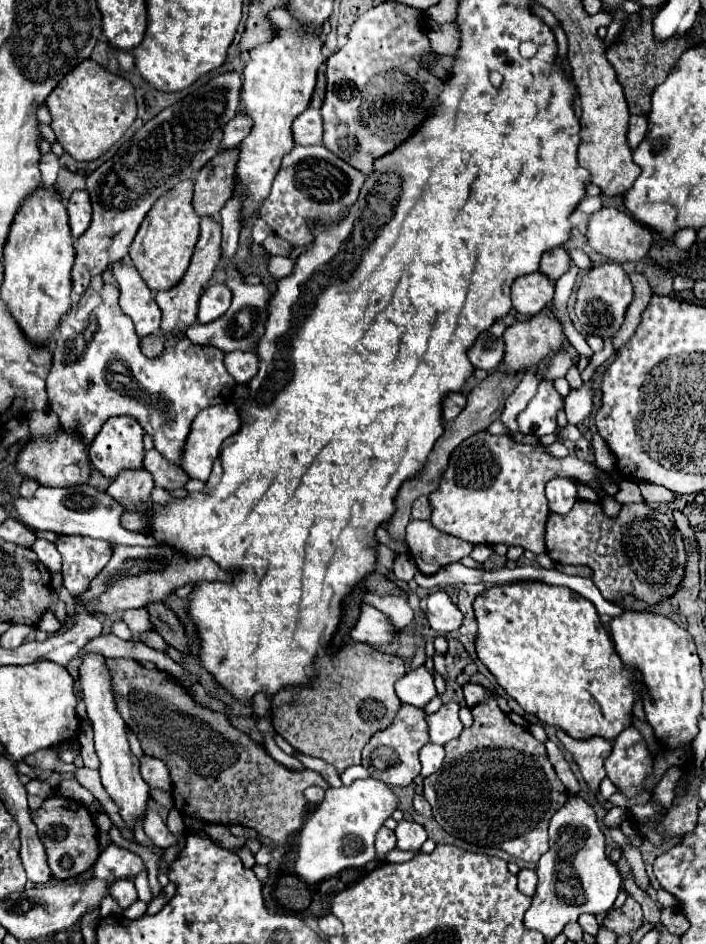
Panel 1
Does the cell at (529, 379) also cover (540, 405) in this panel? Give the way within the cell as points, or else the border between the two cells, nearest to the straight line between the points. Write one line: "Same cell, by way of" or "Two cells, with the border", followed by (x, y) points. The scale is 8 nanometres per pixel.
Two cells, with the border (520, 432), (517, 418), (539, 391), (541, 378)

